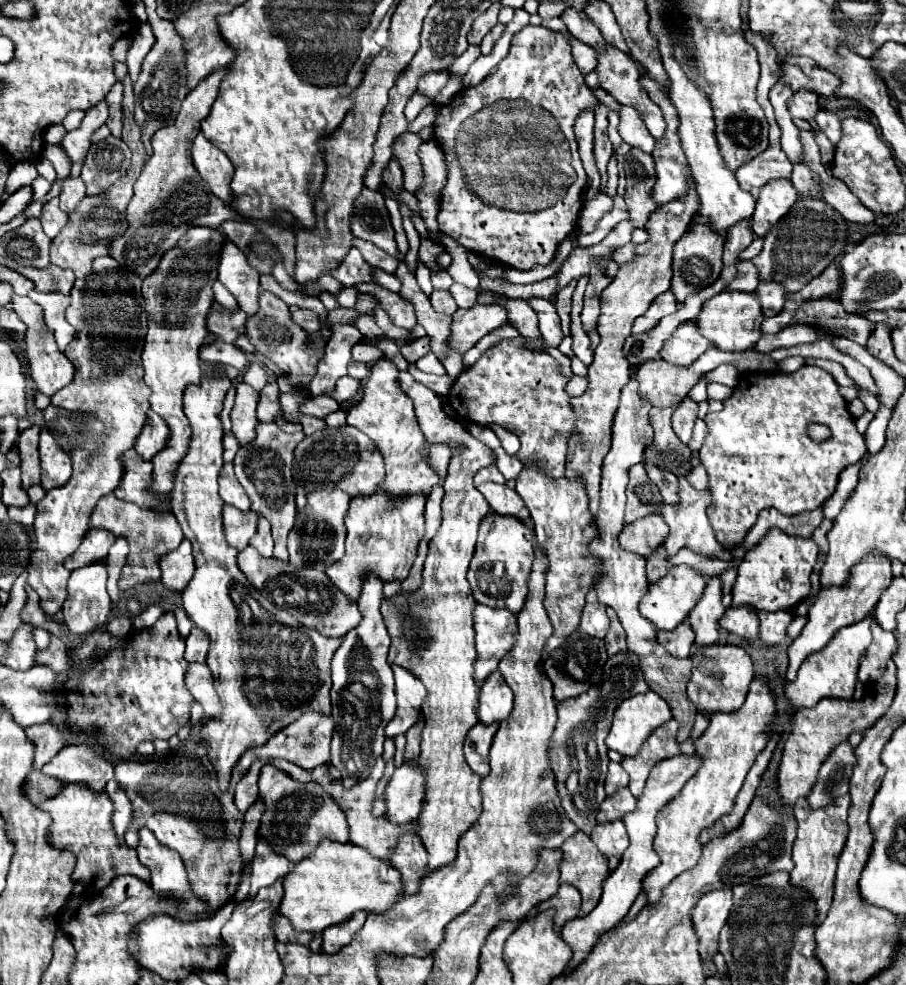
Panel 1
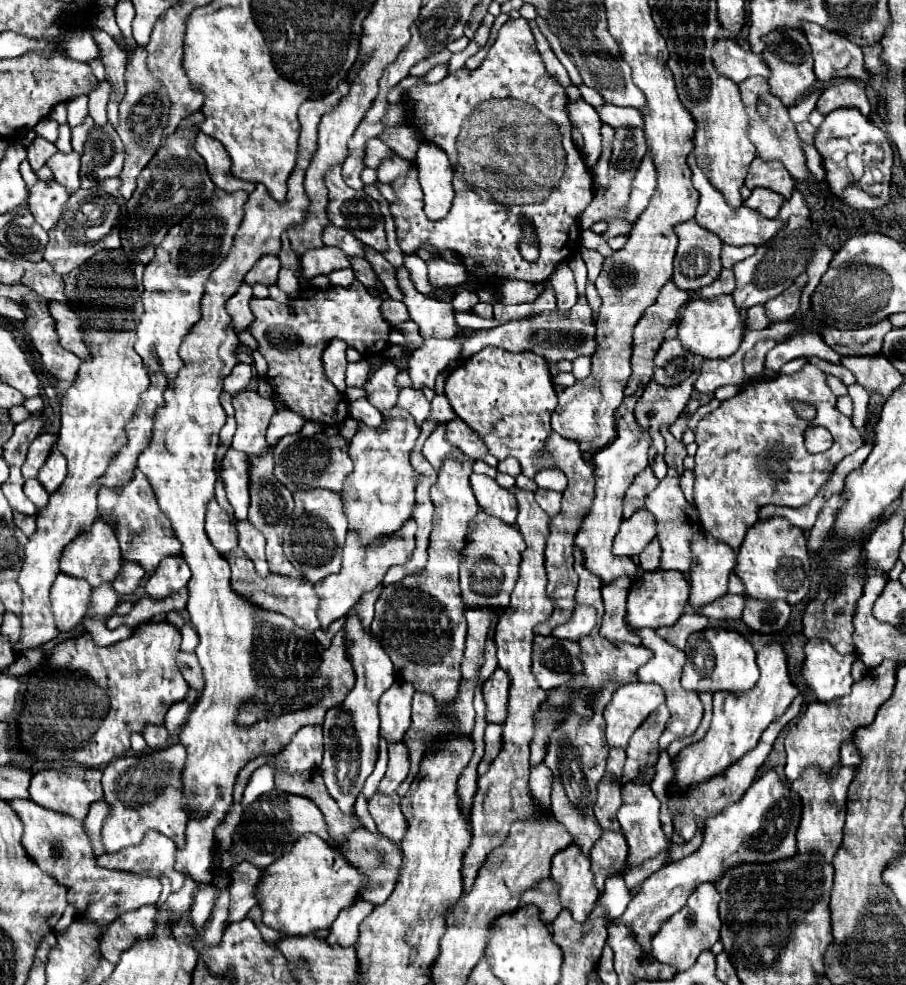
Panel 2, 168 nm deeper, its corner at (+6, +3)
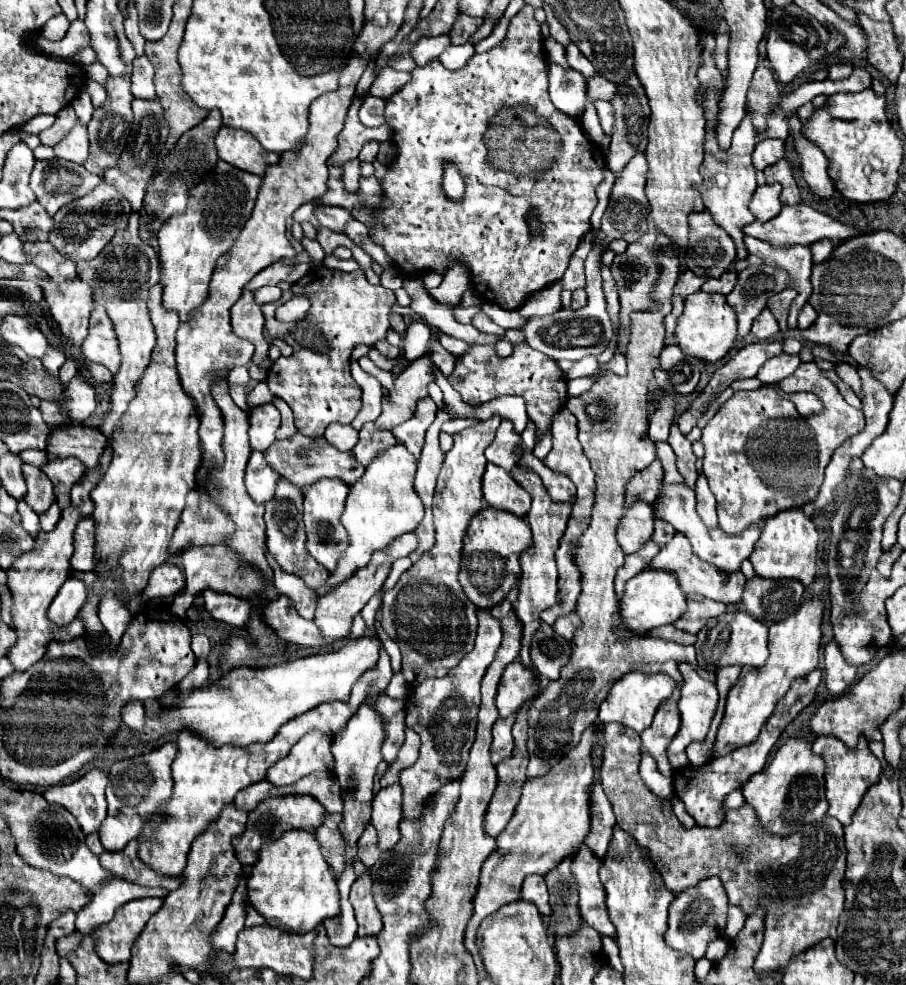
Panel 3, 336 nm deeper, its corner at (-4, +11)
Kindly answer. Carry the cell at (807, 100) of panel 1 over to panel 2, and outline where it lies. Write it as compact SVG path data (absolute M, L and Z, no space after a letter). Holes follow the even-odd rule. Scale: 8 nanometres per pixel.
M781 28L769 32L769 36L761 38L765 42L763 58L765 64L771 70L769 76L769 86L773 96L777 96L785 106L793 106L813 84L815 84L815 74L813 74L813 56L809 50L809 42L803 34L801 28Z

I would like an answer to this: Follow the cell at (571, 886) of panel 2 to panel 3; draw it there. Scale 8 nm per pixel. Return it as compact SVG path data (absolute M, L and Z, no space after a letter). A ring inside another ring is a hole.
M583 844L571 858L571 874L577 882L579 892L579 912L597 932L615 938L615 926L609 920L605 908L605 890L597 876L599 866L601 860L595 858L591 850L587 850Z

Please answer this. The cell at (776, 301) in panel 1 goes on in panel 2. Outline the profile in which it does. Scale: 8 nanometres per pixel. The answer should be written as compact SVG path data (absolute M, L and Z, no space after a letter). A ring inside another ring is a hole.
M753 306L745 312L747 320L745 320L745 328L747 330L763 330L767 328L771 322L769 318L765 318L765 308L763 306Z

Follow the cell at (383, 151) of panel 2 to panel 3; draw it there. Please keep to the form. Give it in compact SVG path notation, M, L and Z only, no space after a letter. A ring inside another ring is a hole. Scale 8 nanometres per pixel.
M371 140L363 146L361 154L359 154L359 160L361 162L373 162L377 158L377 152L379 152L379 142L377 140Z

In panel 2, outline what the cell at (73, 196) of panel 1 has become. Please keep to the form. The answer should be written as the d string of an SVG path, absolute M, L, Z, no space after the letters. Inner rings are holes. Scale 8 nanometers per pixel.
M73 150L69 154L57 152L47 160L47 166L51 168L57 182L61 182L71 194L79 190L79 154Z

